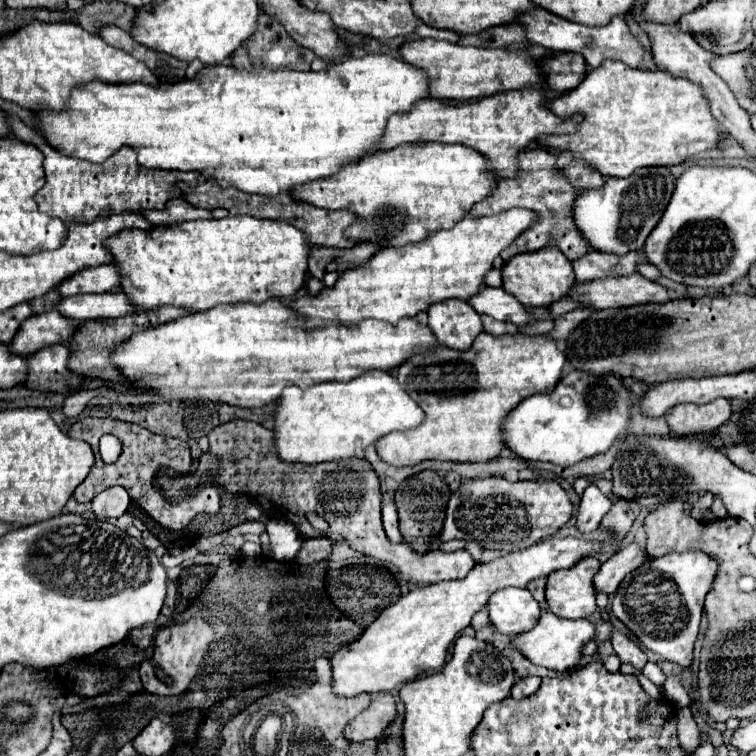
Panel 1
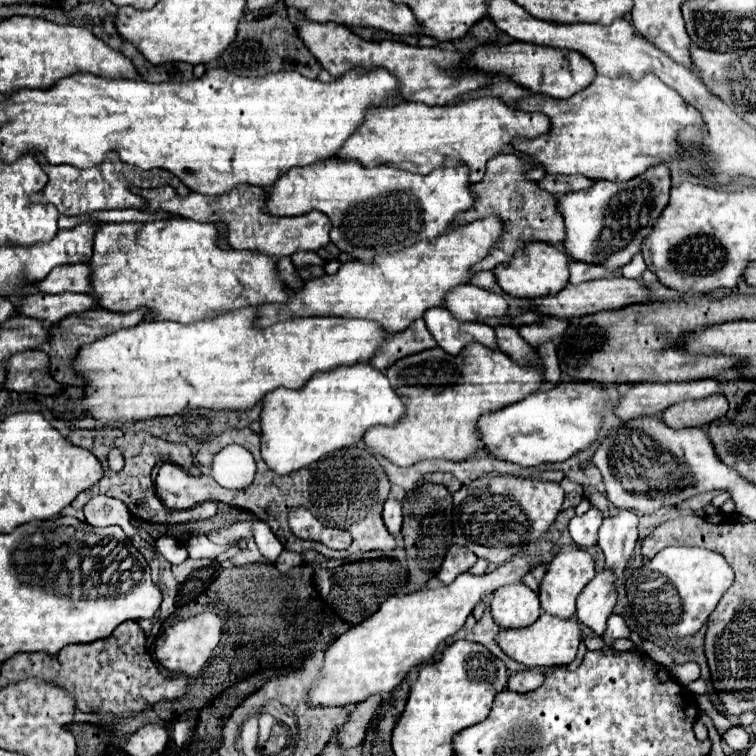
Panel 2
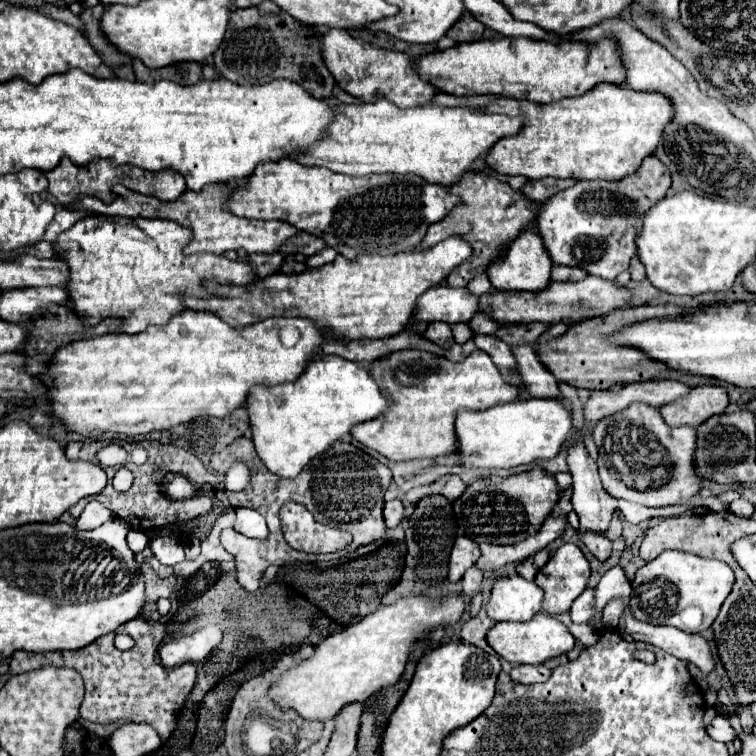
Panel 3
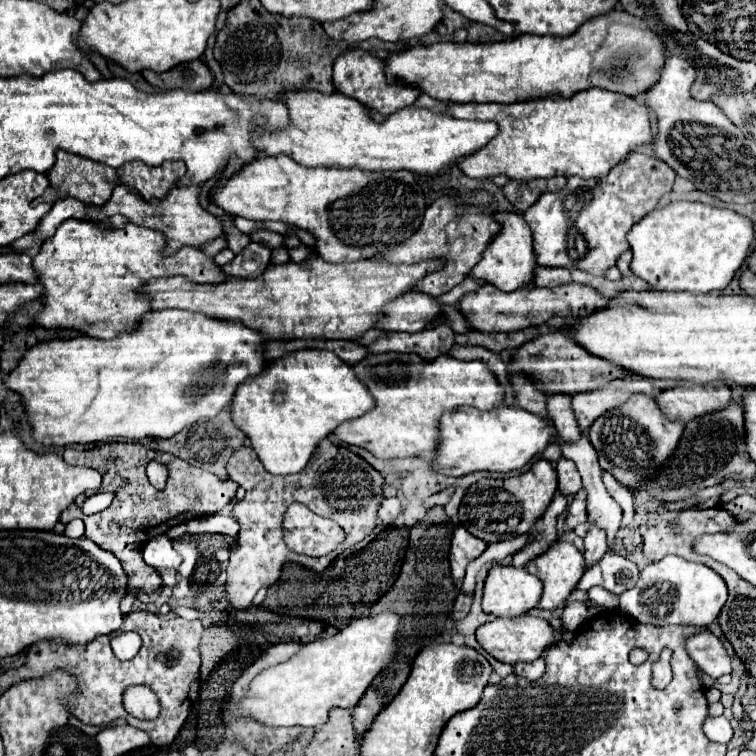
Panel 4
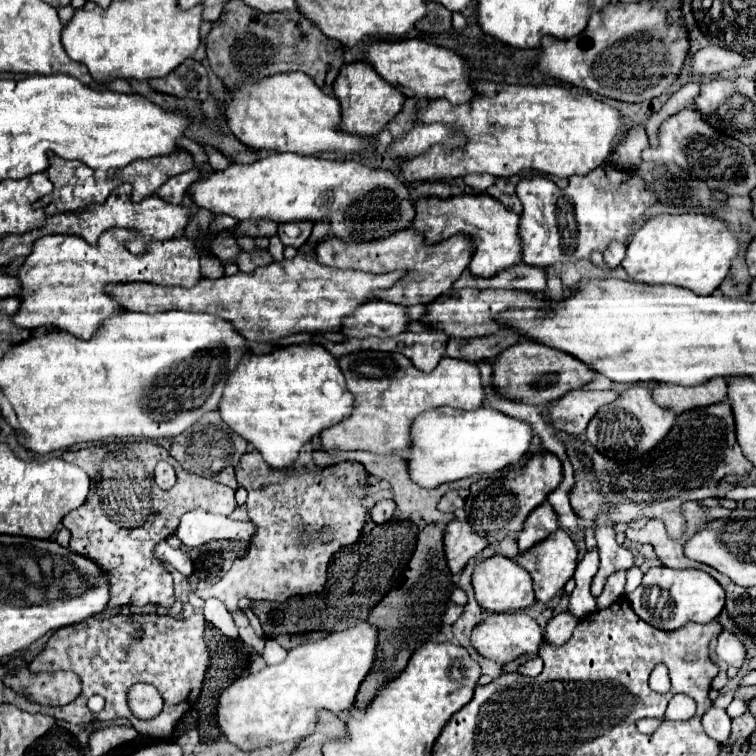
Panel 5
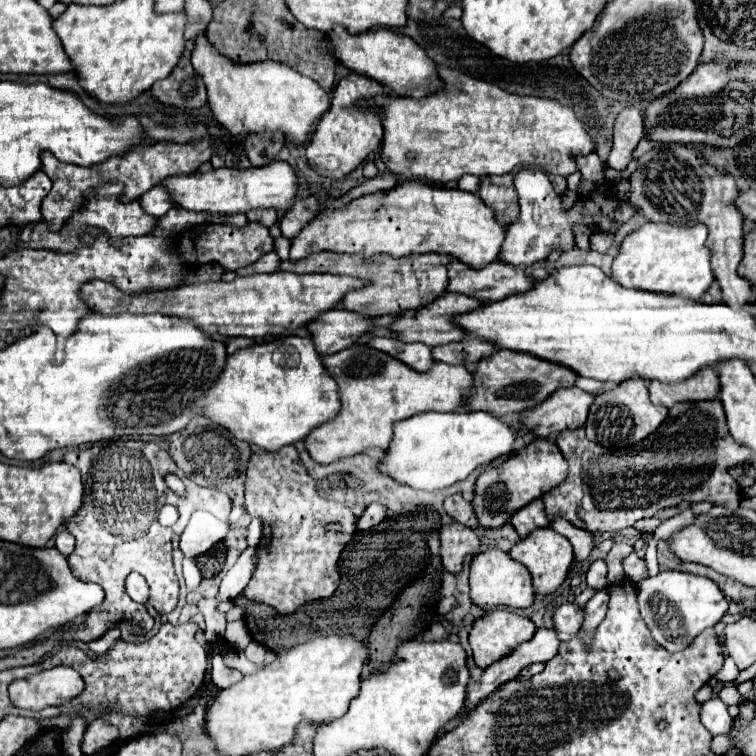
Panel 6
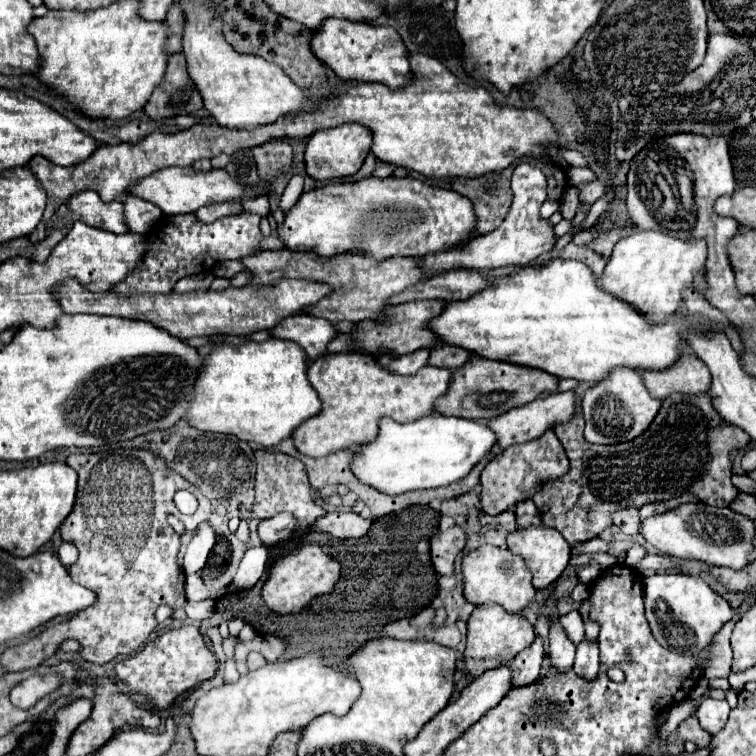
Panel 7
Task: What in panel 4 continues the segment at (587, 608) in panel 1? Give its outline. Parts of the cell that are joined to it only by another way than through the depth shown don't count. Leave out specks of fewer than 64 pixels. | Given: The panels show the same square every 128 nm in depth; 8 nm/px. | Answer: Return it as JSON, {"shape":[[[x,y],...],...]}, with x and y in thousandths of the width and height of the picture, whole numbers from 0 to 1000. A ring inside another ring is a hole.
{"shape":[[[738,714],[717,735],[701,741],[696,754],[709,759],[720,775],[712,802],[730,810],[746,799],[772,759],[772,735],[762,728],[759,720]]]}

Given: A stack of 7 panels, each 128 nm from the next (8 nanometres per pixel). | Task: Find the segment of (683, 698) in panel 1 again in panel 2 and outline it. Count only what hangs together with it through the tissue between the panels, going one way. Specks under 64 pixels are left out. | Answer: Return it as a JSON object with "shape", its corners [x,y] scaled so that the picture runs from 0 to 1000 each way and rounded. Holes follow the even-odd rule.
{"shape":[[[884,722],[862,741],[854,741],[844,754],[833,757],[828,783],[841,823],[854,836],[862,836],[862,844],[889,847],[921,839],[937,823],[937,815],[968,770],[971,757],[952,733],[931,725]],[[918,876],[902,878],[902,897],[897,899],[902,907],[910,907],[913,902],[918,902],[918,899],[923,899],[923,897],[926,897],[926,884],[923,884],[923,878],[918,878]]]}

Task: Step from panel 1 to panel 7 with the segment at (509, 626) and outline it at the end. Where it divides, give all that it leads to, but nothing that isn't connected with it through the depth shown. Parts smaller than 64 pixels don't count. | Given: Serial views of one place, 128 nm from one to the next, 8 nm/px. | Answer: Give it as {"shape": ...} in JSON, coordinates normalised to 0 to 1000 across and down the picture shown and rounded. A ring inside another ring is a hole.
{"shape":[[[635,722],[624,728],[611,741],[611,759],[614,759],[614,791],[627,802],[648,802],[661,799],[672,810],[690,810],[709,786],[704,775],[704,762],[693,746],[693,741],[677,733],[669,722]]]}

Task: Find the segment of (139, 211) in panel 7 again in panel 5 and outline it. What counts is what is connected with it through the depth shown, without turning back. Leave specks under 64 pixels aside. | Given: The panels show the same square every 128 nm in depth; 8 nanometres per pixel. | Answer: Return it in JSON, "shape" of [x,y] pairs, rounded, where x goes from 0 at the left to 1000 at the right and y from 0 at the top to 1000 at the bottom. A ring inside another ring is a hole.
{"shape":[[[259,220],[259,222],[254,222],[251,228],[243,228],[243,230],[238,230],[238,233],[230,233],[230,235],[225,235],[220,243],[214,243],[212,249],[209,249],[209,262],[214,262],[214,265],[220,265],[220,267],[225,267],[225,270],[238,270],[241,267],[241,262],[243,262],[243,254],[246,254],[246,249],[251,246],[251,243],[257,243],[259,238],[265,238],[265,222]]]}

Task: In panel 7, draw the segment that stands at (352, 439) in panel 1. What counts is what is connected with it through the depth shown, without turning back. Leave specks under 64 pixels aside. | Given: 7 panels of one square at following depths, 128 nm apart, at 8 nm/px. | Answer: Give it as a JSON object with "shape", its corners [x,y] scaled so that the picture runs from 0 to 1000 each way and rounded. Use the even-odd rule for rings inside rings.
{"shape":[[[357,447],[352,452],[323,452],[317,458],[288,455],[270,471],[270,487],[259,500],[257,524],[243,556],[267,571],[312,577],[349,593],[365,590],[426,540],[418,516],[410,513],[405,489],[402,463],[381,450]]]}

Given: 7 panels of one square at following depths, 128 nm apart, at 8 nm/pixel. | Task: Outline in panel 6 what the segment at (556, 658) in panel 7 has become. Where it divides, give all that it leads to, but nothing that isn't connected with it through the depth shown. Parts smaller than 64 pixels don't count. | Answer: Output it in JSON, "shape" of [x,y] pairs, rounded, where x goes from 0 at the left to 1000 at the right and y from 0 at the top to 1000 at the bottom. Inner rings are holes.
{"shape":[[[757,796],[738,802],[733,810],[733,831],[735,831],[738,844],[743,849],[759,844],[762,836],[767,833],[767,820],[772,820],[772,810],[762,804]]]}

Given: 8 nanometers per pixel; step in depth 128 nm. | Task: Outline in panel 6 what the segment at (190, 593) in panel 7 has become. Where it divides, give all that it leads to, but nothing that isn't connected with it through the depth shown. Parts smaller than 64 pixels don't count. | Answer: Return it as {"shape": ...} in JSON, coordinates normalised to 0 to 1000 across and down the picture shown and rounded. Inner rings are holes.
{"shape":[[[243,738],[243,767],[246,767],[246,778],[251,780],[251,783],[257,783],[259,778],[262,778],[262,772],[265,772],[265,754],[262,754],[262,749],[259,749],[259,743],[257,741],[249,741],[249,738]]]}

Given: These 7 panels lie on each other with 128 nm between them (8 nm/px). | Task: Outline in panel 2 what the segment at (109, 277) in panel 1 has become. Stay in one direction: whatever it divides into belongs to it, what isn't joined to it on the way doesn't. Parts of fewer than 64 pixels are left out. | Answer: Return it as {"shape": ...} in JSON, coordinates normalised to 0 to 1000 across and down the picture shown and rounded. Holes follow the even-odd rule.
{"shape":[[[90,349],[85,354],[71,354],[66,365],[45,376],[56,386],[79,389],[79,386],[119,386],[119,360],[114,349]]]}

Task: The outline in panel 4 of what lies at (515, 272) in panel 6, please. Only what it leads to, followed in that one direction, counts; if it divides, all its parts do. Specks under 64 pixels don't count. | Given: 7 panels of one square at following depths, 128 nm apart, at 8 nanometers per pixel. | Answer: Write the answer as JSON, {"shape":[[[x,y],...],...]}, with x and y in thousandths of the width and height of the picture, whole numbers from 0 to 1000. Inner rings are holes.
{"shape":[[[709,352],[704,376],[706,378],[722,378],[722,381],[733,381],[741,376],[751,376],[754,373],[754,357],[749,354],[720,354],[720,352]]]}

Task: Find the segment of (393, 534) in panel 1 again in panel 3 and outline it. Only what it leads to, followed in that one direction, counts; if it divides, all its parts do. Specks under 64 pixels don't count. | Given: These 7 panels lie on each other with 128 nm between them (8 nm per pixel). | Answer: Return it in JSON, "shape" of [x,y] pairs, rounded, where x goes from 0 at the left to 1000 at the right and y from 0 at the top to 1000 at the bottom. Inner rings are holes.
{"shape":[[[526,659],[508,667],[508,690],[513,698],[524,698],[532,690],[532,680],[534,680],[534,669]]]}

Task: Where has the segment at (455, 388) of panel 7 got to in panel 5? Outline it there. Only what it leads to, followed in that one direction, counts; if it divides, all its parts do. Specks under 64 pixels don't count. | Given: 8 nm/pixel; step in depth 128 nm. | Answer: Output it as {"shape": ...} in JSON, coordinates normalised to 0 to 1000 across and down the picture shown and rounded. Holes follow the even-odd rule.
{"shape":[[[688,450],[685,455],[669,460],[661,471],[651,476],[651,513],[672,529],[706,537],[720,537],[725,532],[738,529],[749,519],[770,513],[786,497],[788,495],[780,492],[775,481],[757,474],[754,468],[704,450]]]}

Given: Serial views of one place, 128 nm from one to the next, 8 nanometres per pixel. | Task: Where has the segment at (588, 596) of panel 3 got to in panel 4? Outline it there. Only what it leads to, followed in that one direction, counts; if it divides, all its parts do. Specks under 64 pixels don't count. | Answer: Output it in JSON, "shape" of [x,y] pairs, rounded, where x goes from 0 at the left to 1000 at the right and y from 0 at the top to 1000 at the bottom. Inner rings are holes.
{"shape":[[[759,796],[751,799],[743,810],[743,831],[759,836],[762,831],[767,831],[767,825],[772,825],[778,820],[778,804],[772,802],[772,796]]]}

